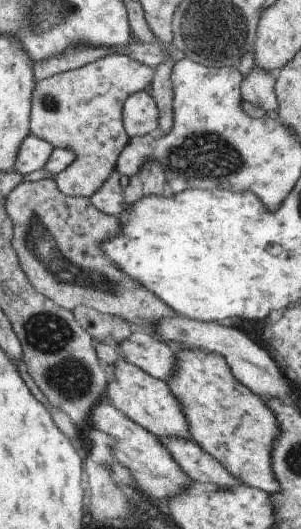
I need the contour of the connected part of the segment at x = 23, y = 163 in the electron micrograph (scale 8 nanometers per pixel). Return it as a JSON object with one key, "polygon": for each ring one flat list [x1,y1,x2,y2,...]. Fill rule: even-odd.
{"polygon":[[30,134,22,143,21,154,18,155,16,171,26,175,46,167,55,151,49,140,41,139,38,135]]}

